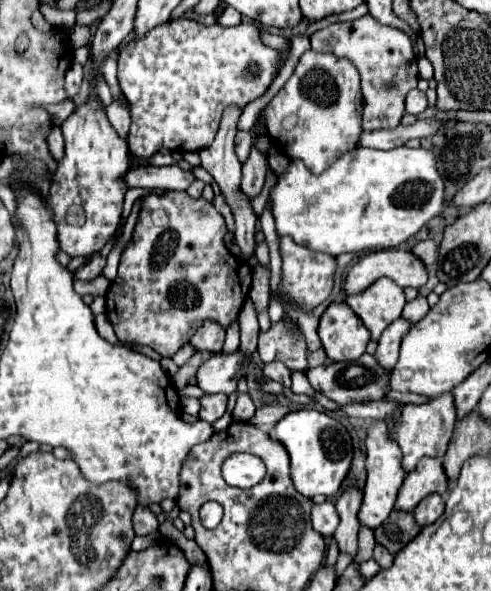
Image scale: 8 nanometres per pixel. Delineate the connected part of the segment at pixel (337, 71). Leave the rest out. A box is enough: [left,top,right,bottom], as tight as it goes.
[263,50,363,174]

